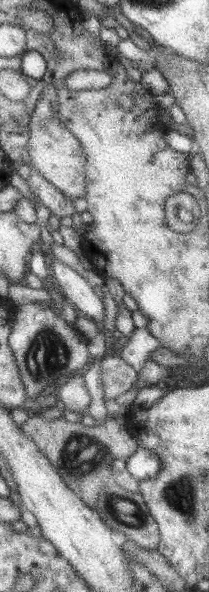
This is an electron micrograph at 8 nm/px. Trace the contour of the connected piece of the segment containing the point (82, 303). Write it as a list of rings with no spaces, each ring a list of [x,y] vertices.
[[[49,257],[48,268],[54,272],[60,288],[70,303],[80,315],[93,320],[103,331],[104,320],[106,319],[105,307],[102,299],[98,297],[96,289],[80,275],[64,263]]]

